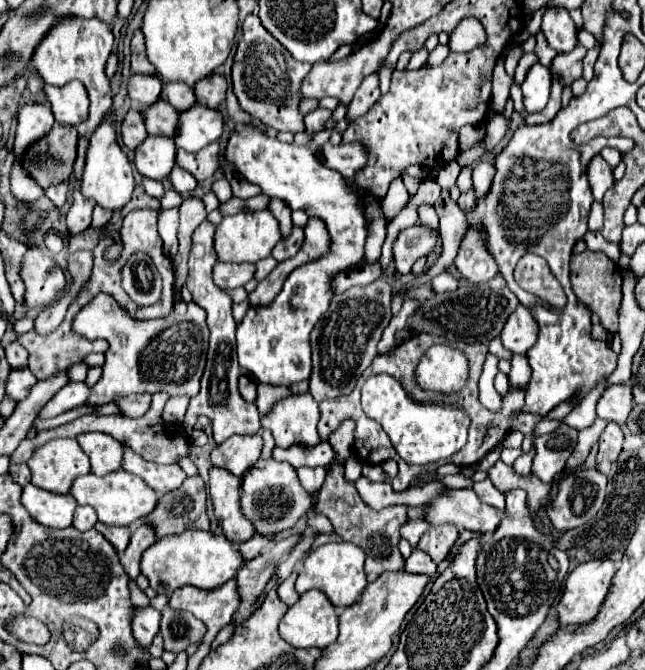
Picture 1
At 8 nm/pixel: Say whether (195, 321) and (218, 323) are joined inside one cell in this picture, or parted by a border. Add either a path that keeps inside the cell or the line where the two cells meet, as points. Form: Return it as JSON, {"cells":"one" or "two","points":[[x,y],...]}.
{"cells":"two","points":[[191,397],[196,396],[200,391],[201,377],[206,367],[209,350],[207,314],[201,306],[198,306],[193,301]]}

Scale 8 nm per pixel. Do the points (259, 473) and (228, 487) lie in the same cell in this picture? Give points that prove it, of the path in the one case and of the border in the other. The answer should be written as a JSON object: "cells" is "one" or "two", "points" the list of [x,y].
{"cells":"two","points":[[241,477],[239,489],[241,511],[253,524],[257,535]]}

